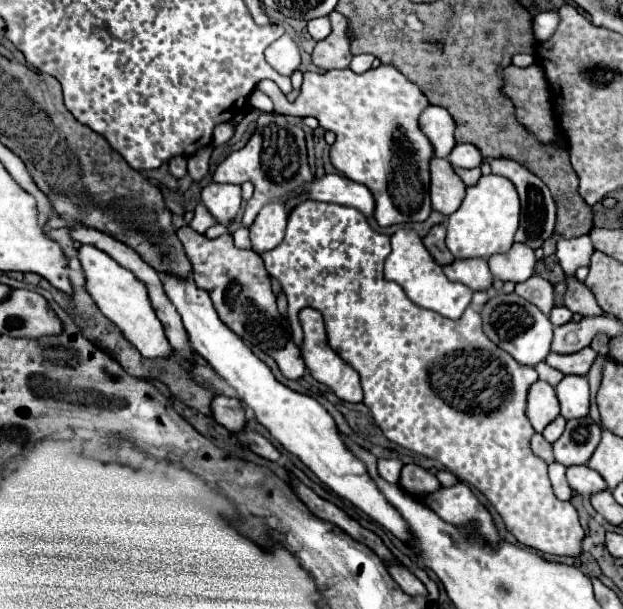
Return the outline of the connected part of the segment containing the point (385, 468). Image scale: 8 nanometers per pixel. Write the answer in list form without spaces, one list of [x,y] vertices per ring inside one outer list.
[[[379,459],[379,475],[389,483],[397,483],[403,465],[399,459]]]

